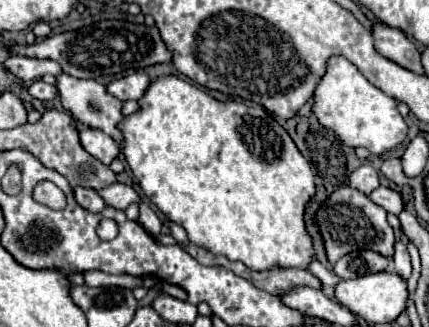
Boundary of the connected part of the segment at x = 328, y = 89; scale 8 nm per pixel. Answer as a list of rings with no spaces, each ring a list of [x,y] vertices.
[[[330,57],[326,73],[318,81],[312,95],[312,113],[326,127],[332,129],[348,147],[366,147],[370,153],[380,155],[406,139],[408,127],[396,109],[396,99],[374,87],[360,71],[344,57]]]

